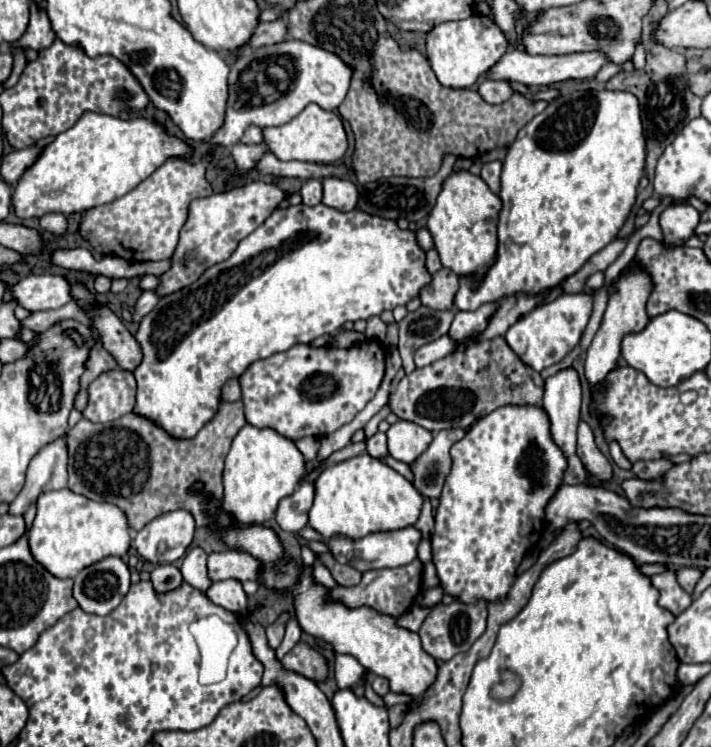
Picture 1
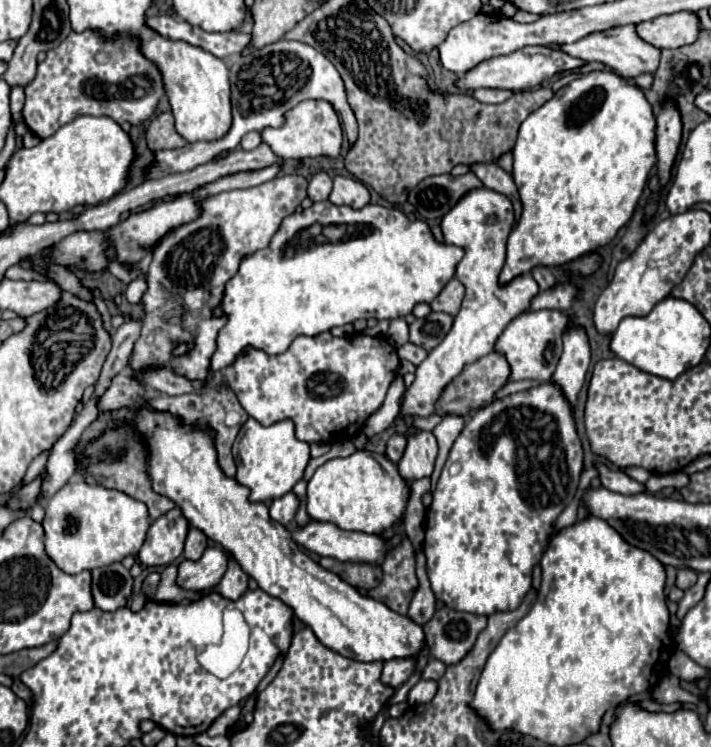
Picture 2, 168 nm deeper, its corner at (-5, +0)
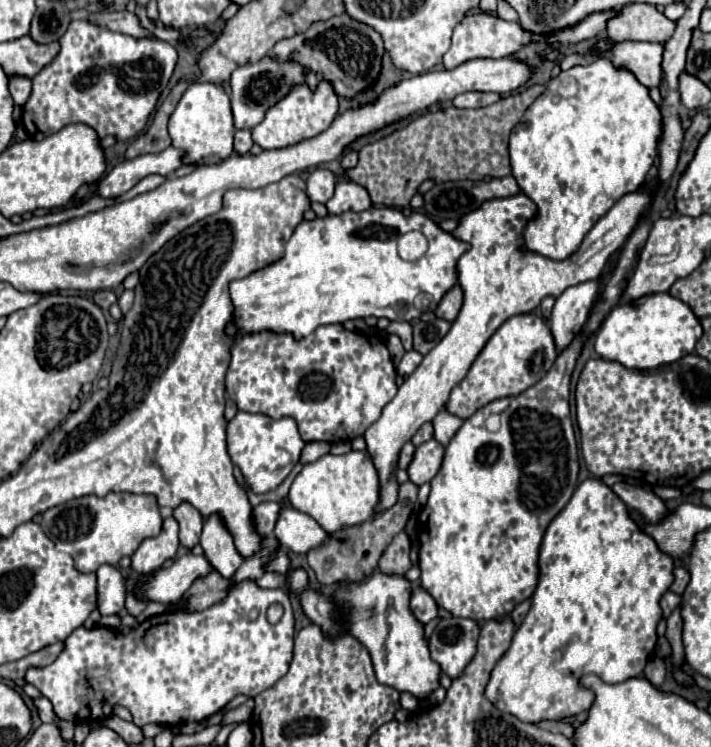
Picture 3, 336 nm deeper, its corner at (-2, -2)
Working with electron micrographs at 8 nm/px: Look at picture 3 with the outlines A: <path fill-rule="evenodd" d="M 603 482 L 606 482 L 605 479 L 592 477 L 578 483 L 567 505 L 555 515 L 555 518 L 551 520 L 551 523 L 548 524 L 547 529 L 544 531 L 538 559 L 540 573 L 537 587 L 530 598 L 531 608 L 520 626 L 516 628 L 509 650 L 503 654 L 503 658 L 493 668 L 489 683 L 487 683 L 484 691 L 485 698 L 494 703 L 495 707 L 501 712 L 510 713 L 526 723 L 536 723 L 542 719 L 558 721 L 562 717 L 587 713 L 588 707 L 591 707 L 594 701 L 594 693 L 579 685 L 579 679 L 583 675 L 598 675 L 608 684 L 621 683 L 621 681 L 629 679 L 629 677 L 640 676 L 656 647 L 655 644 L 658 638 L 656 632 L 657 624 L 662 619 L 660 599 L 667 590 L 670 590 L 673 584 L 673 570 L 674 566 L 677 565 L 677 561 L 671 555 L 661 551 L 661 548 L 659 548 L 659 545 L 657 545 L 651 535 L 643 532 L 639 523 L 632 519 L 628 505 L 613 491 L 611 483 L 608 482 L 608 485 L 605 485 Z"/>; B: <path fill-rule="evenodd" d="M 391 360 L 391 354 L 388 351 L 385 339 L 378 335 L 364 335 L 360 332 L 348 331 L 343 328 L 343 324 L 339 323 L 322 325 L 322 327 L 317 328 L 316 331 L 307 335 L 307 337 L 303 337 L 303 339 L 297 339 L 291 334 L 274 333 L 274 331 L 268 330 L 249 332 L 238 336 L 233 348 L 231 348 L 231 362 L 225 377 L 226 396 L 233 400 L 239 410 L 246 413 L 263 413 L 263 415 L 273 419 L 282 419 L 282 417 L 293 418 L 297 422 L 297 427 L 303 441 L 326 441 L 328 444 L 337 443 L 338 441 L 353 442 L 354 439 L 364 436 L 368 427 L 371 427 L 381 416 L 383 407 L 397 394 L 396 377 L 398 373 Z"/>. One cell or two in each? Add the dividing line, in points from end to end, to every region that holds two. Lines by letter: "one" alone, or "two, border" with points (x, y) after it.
A: one
B: one

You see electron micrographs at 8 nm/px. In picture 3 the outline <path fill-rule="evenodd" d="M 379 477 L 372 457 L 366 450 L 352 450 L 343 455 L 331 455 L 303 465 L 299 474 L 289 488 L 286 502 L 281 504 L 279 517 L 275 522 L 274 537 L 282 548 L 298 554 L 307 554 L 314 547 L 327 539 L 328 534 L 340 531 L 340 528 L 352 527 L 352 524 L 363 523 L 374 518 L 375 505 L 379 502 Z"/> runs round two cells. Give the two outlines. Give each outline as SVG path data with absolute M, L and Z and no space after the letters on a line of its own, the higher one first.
M352 450L343 455L327 453L318 461L303 465L289 488L286 502L297 511L310 515L327 534L331 534L340 528L372 520L379 494L378 471L372 457L366 450Z
M287 502L282 503L275 522L274 537L282 548L307 554L327 539L328 534L310 515L297 511Z

